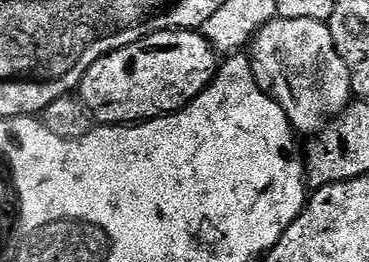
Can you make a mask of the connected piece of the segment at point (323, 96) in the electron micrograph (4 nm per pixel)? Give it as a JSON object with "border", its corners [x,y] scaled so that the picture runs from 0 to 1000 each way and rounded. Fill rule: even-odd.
{"border":[[[745,65],[694,126],[675,172],[680,263],[707,344],[751,385],[808,508],[856,508],[886,454],[951,389],[946,267],[913,202],[883,84],[837,69]]]}

